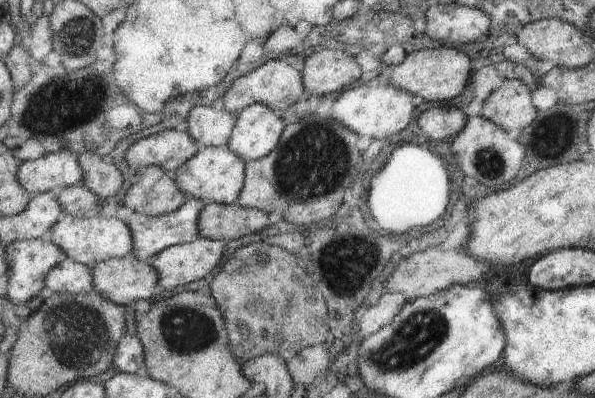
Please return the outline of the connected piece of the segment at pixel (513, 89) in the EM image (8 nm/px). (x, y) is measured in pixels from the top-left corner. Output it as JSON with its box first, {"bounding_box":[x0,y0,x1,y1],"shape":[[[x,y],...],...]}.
{"bounding_box":[481,80,537,129],"shape":[[[504,80],[483,102],[481,116],[500,129],[522,129],[533,123],[537,111],[530,103],[529,89],[520,80]]]}

